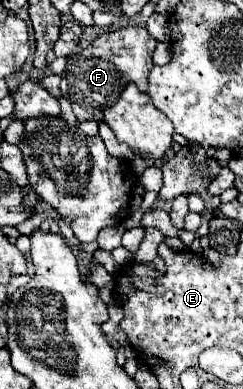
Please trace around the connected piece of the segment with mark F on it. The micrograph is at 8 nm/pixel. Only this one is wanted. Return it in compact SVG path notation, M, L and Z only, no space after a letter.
M125 27L125 29L107 31L99 35L81 53L69 55L67 67L61 73L61 77L73 81L73 85L61 85L61 93L71 103L75 117L79 121L87 121L87 119L101 121L103 111L117 101L119 93L129 81L137 83L141 91L147 91L147 77L153 67L151 55L155 47L157 41L147 33L145 27Z

